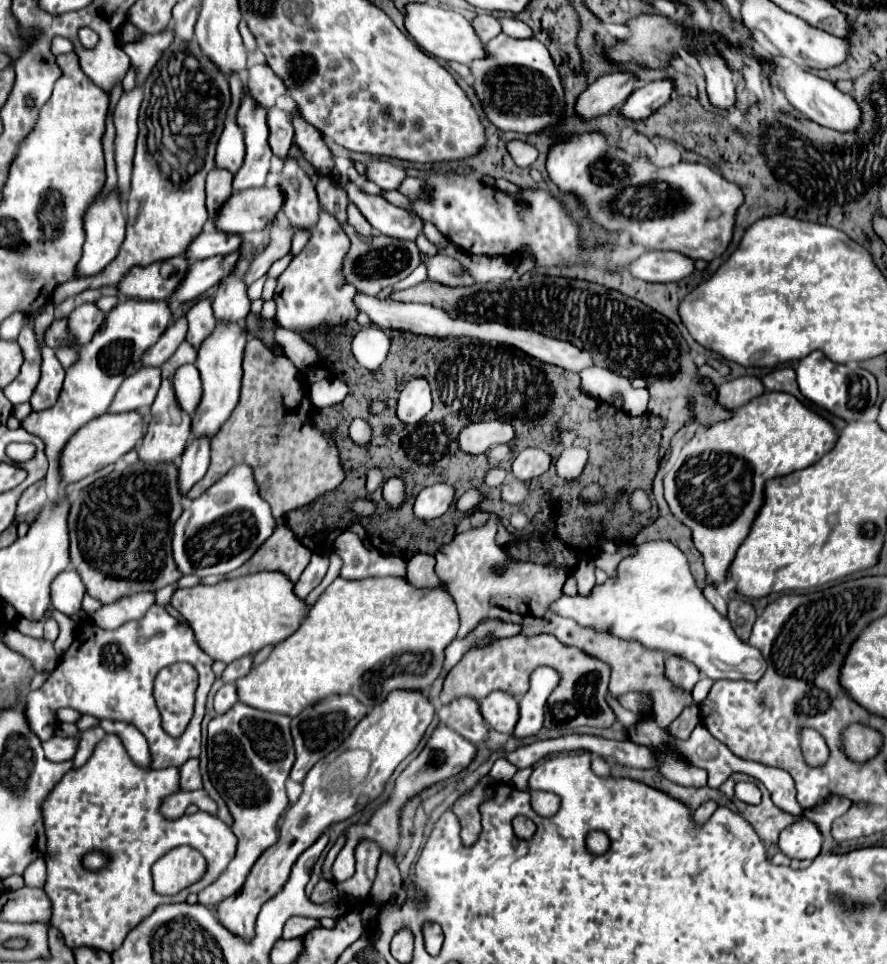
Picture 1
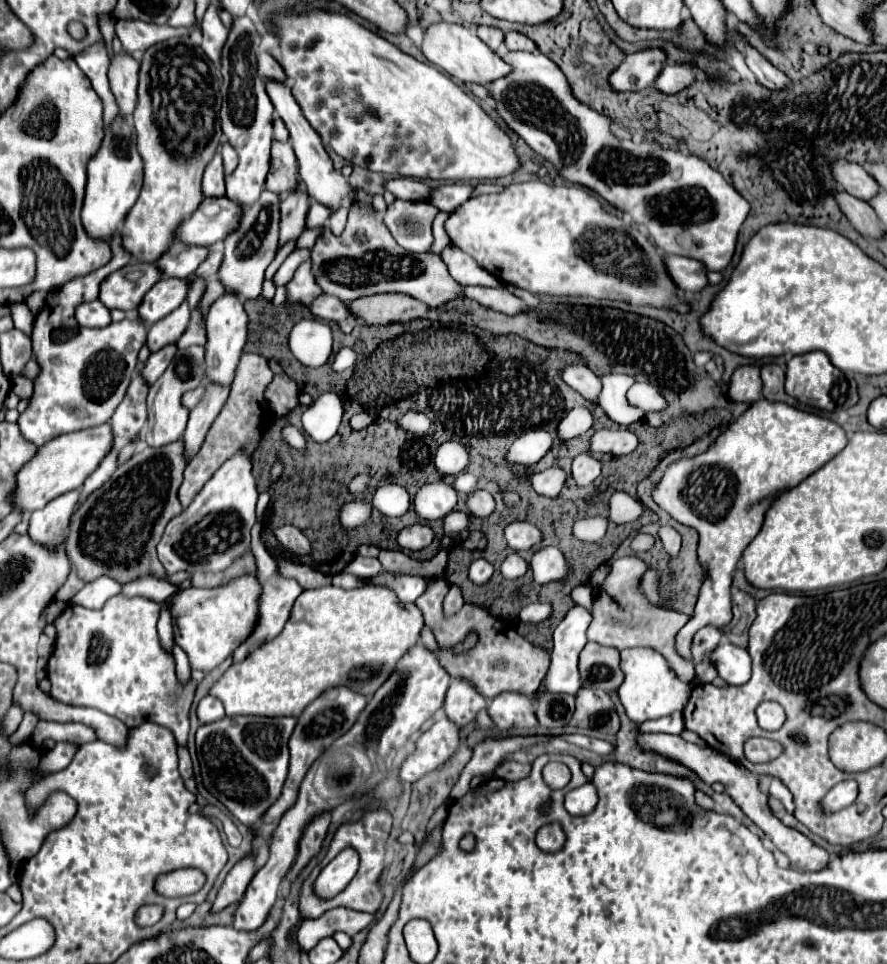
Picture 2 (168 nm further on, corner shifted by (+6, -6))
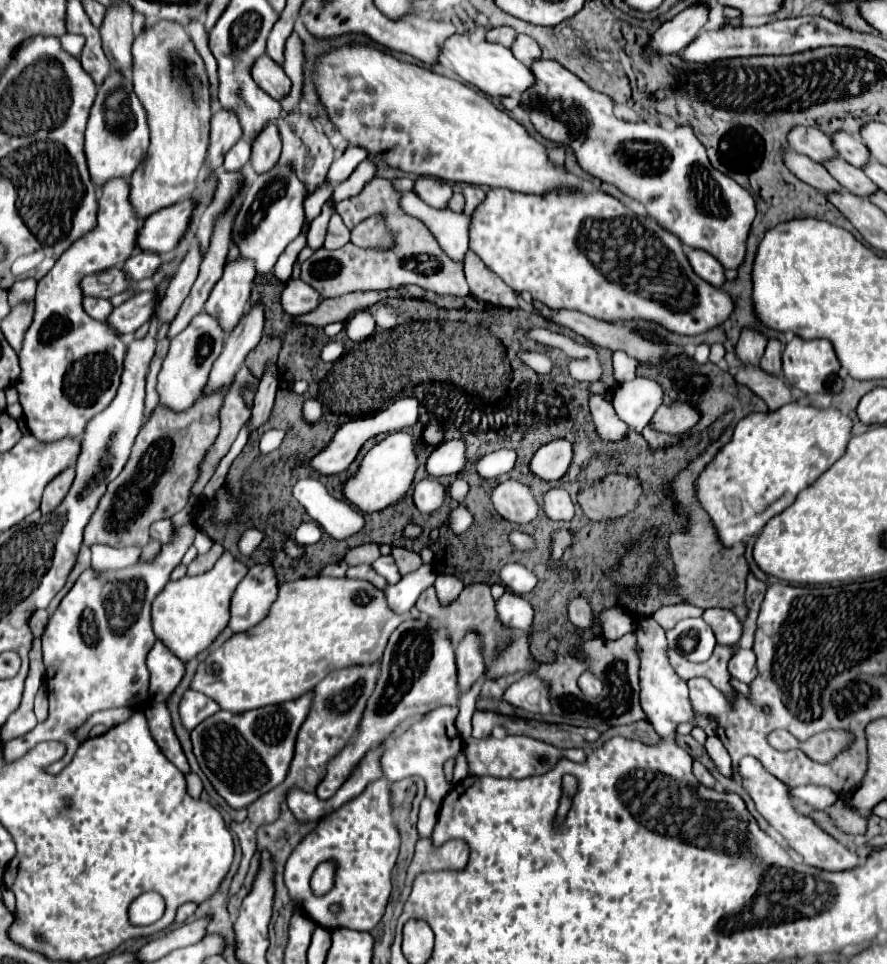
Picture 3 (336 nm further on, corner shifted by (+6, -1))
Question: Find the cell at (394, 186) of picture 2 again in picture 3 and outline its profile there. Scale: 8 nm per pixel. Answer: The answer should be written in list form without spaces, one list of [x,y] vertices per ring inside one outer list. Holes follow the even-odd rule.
[[[418,178],[414,186],[414,194],[434,208],[448,208],[448,200],[452,198],[450,182],[438,178]]]

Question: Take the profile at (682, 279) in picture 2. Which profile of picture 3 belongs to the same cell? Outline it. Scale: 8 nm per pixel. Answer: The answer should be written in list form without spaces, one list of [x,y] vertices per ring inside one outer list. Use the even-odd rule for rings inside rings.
[[[692,250],[692,252],[688,252],[688,260],[690,260],[694,272],[700,278],[704,278],[708,284],[720,288],[726,282],[724,266],[714,256],[710,256],[708,252],[704,252],[704,250]]]

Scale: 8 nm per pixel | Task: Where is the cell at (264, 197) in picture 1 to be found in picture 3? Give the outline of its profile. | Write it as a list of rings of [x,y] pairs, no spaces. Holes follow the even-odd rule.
[[[190,198],[166,206],[148,218],[144,218],[138,230],[138,250],[154,252],[160,256],[172,254],[178,240],[188,228],[188,222],[194,212],[194,202]]]

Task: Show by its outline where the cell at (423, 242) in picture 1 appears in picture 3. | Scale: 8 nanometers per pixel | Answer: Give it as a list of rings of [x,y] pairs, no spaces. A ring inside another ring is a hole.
[[[467,186],[463,190],[463,195],[465,198],[465,214],[472,214],[475,208],[484,200],[485,193],[478,186]]]

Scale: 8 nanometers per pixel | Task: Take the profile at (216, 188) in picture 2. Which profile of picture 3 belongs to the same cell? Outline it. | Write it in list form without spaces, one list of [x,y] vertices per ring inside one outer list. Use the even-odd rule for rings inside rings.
[[[220,108],[212,116],[212,132],[210,132],[210,148],[206,158],[206,172],[218,172],[224,162],[224,154],[242,138],[242,128],[238,116],[232,110]]]

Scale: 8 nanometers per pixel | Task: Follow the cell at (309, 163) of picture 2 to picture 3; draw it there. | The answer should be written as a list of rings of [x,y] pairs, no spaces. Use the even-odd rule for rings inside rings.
[[[260,56],[254,60],[252,70],[250,70],[254,82],[272,98],[282,100],[290,92],[290,78],[284,74],[282,66],[276,64],[270,56]]]

